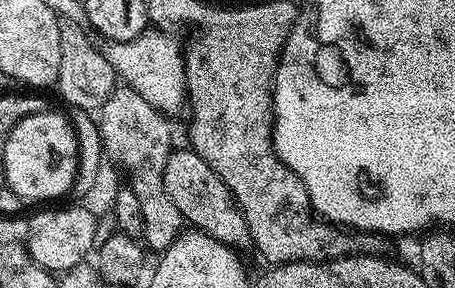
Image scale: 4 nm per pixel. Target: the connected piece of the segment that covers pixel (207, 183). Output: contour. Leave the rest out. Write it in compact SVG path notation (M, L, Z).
M173 149L172 154L166 160L166 168L162 172L162 184L166 196L170 196L170 204L178 208L178 212L189 227L210 235L231 250L245 252L244 250L253 249L250 228L230 188L217 176L214 168L210 168L202 160L202 156L196 154L195 150Z

